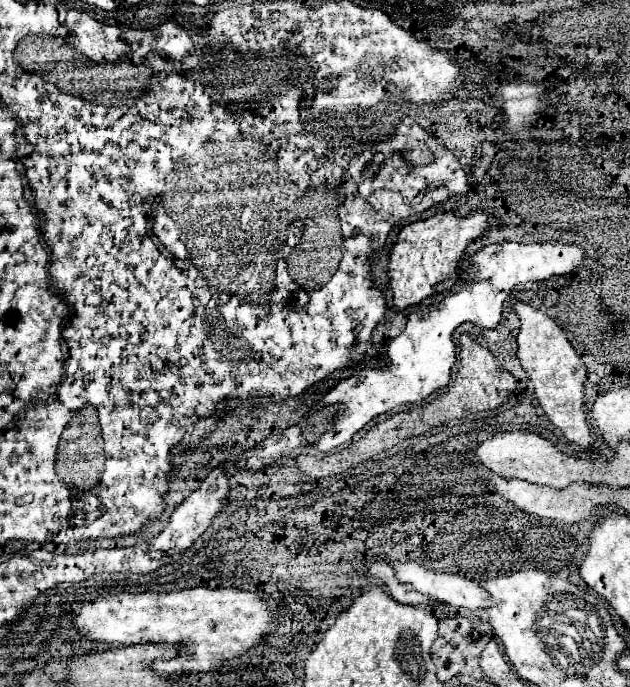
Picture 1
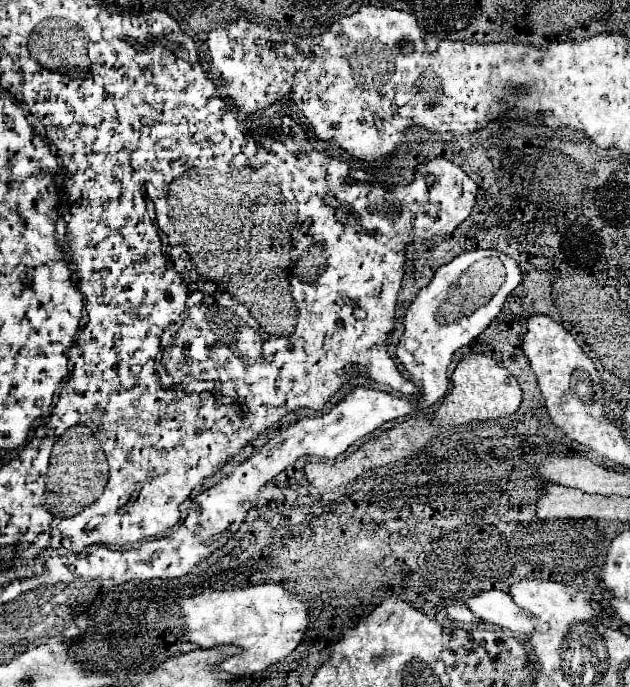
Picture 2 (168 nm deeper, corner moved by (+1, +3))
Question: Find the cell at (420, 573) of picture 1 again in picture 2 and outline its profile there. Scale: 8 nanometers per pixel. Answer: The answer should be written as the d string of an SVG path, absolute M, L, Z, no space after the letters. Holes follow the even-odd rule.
M502 590L480 592L478 596L466 600L466 606L478 620L484 620L486 624L494 624L524 636L530 636L536 630L530 612L516 606L516 602Z

